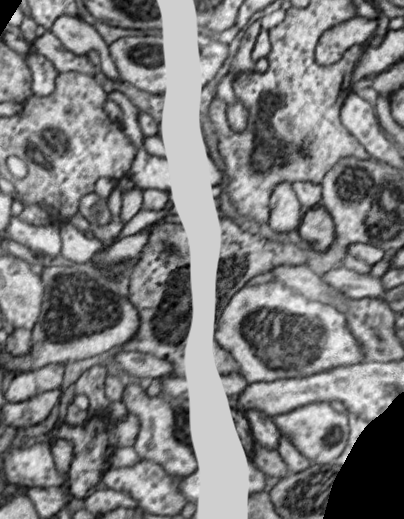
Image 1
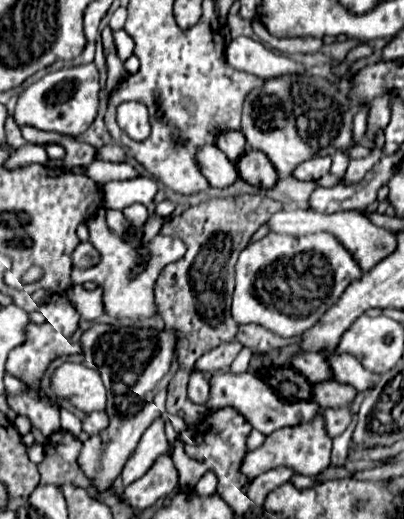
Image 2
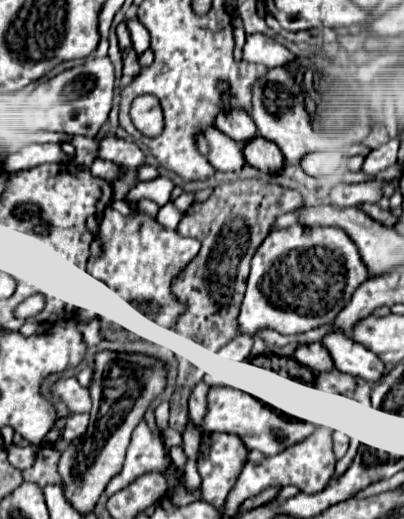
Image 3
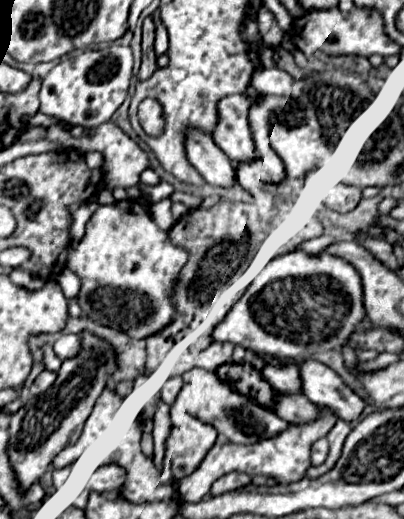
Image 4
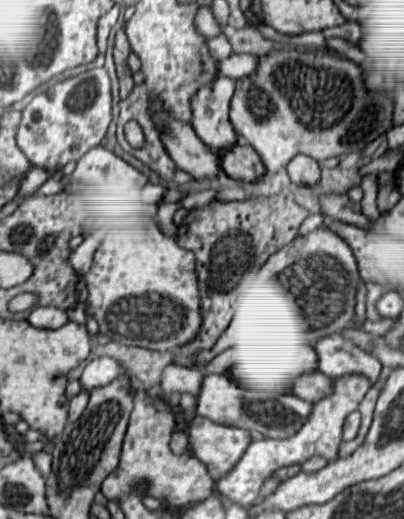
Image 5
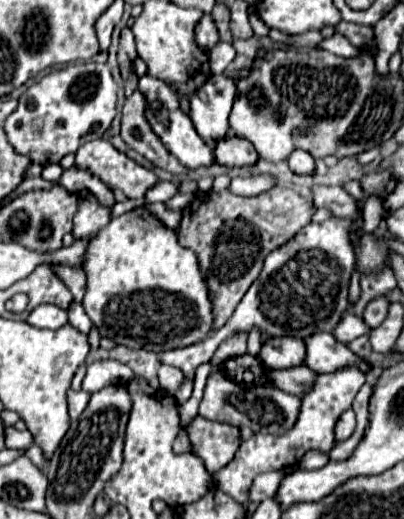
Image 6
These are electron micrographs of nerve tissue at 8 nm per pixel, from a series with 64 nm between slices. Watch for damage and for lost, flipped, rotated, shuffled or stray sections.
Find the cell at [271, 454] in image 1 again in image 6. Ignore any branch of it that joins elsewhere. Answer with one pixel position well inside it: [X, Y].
[299, 381]

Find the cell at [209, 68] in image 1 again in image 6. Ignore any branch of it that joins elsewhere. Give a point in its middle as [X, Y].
[73, 107]

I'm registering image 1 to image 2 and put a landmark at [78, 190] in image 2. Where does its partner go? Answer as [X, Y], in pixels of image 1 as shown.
[119, 148]

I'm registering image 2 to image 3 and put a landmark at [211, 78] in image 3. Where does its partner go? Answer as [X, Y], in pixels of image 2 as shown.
[197, 87]

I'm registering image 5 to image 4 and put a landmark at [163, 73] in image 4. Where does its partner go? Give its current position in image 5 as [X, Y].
[140, 86]

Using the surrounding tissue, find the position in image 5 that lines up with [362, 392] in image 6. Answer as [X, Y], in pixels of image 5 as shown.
[370, 391]

